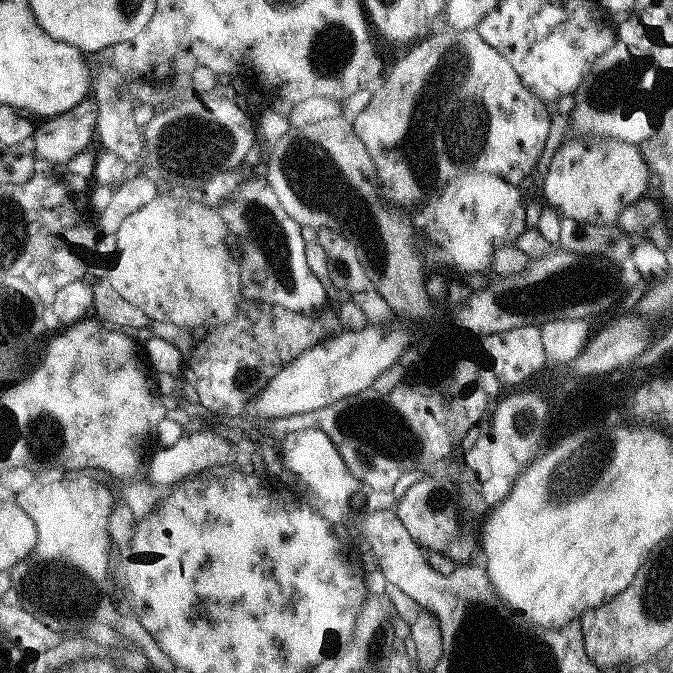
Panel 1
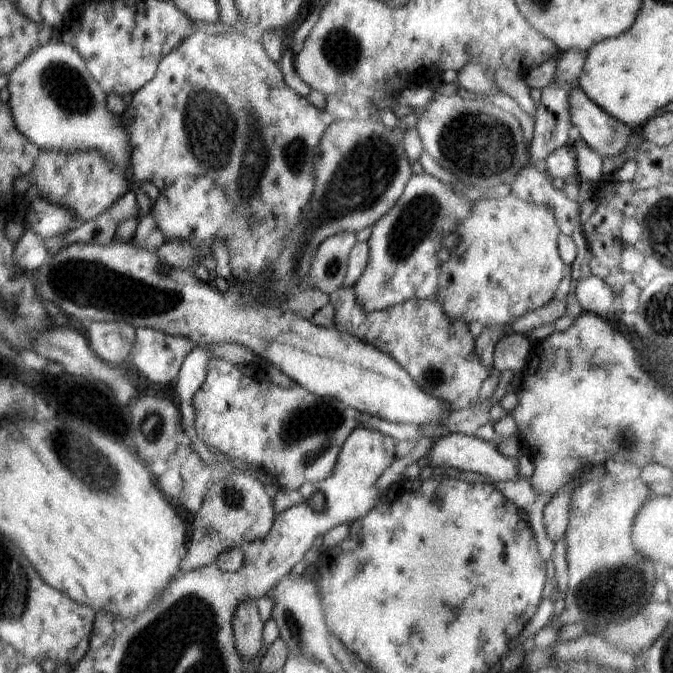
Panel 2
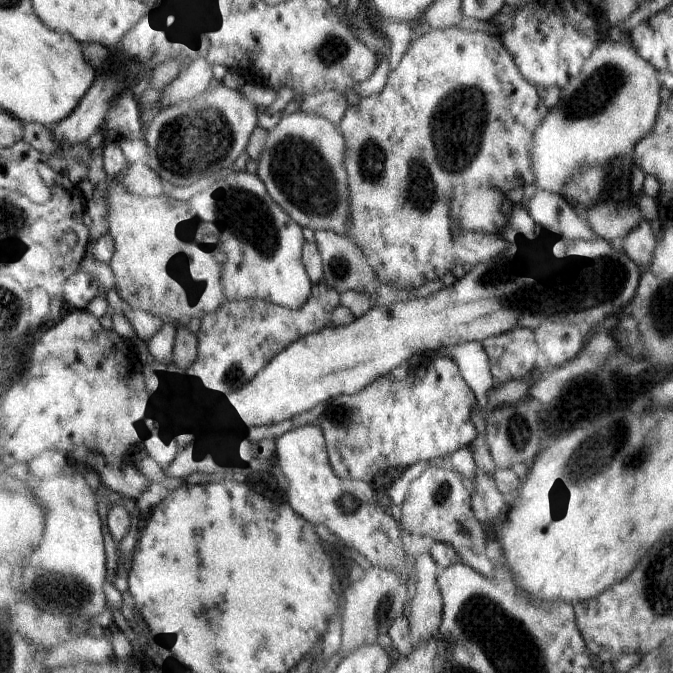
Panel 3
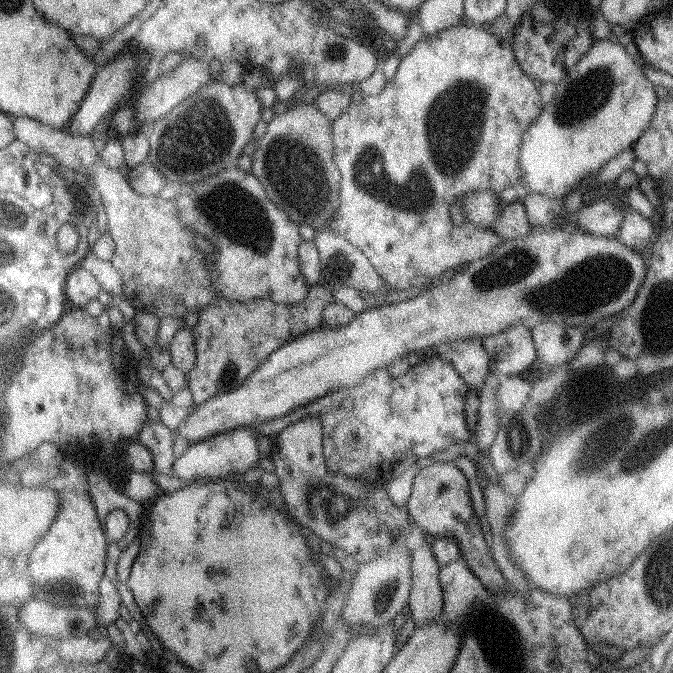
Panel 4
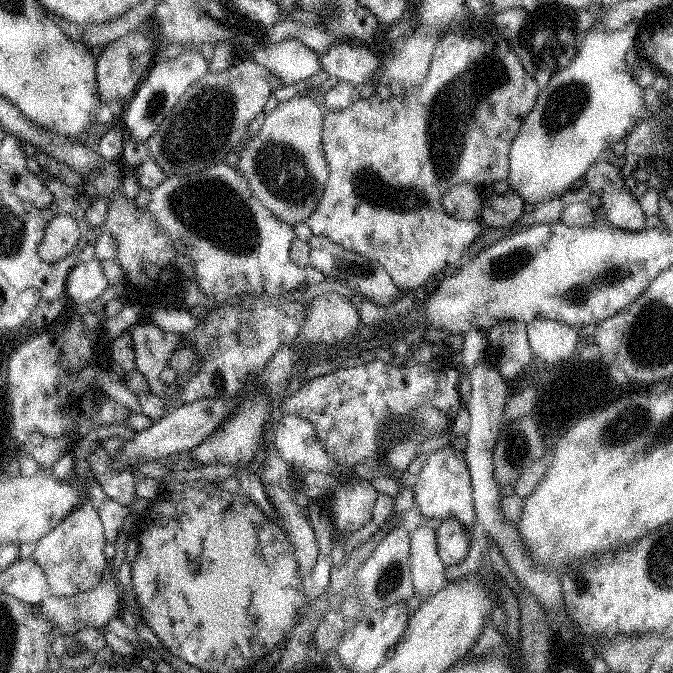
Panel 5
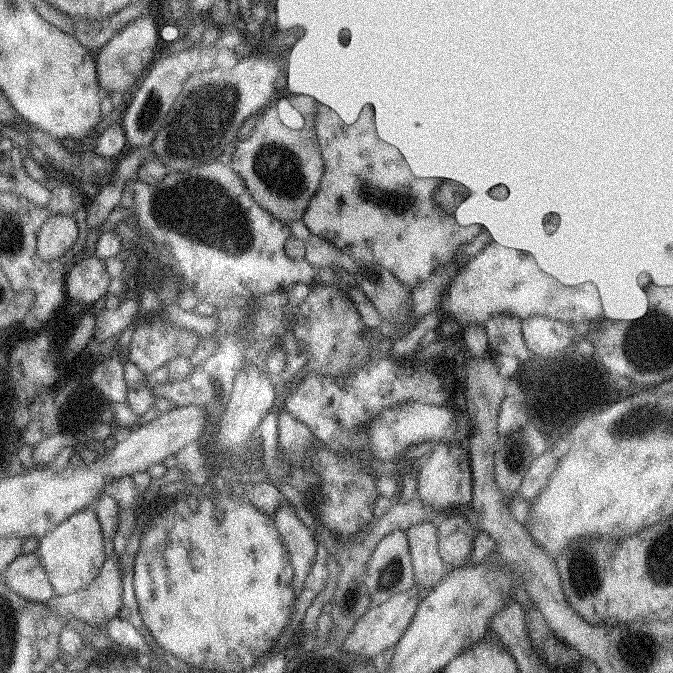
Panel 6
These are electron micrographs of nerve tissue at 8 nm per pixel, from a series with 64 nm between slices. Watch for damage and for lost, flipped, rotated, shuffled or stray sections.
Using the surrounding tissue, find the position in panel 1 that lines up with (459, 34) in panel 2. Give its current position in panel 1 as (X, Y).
(213, 34)

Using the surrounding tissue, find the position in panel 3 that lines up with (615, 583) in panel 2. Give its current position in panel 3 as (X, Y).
(57, 583)

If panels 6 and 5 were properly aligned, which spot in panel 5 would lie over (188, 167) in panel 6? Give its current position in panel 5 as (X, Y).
(188, 167)

